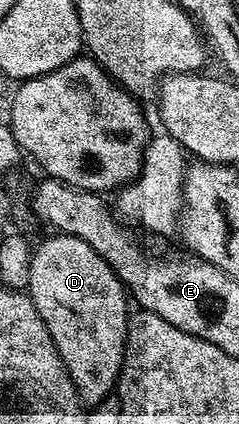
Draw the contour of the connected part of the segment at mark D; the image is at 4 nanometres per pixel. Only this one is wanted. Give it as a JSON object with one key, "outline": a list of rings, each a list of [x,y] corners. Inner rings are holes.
{"outline":[[[59,232],[51,235],[40,247],[36,246],[31,251],[30,276],[26,287],[26,293],[32,299],[38,316],[46,324],[54,344],[58,348],[60,358],[68,369],[72,382],[80,394],[80,401],[85,407],[91,408],[104,401],[115,391],[116,384],[120,380],[120,369],[124,363],[124,345],[128,335],[128,320],[130,309],[130,298],[120,278],[106,264],[86,240],[78,240],[78,236],[61,234]]]}

